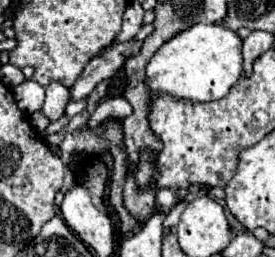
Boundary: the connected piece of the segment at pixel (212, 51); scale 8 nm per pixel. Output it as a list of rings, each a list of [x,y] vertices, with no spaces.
[[[193,24],[167,40],[147,64],[147,88],[151,96],[171,94],[177,100],[213,102],[227,96],[243,72],[241,38],[221,24]]]

